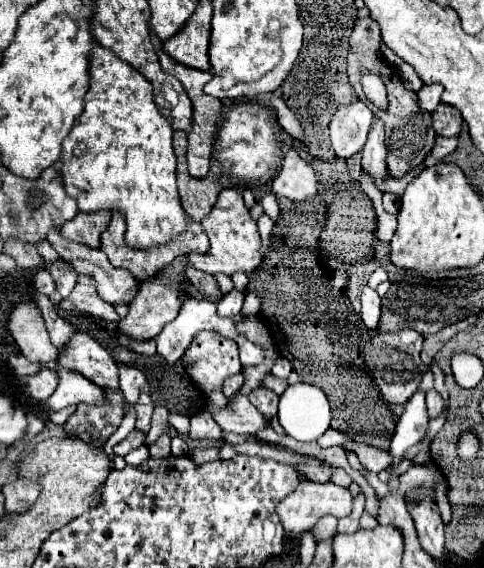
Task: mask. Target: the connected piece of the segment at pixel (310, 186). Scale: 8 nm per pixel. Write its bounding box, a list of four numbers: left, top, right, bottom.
[271,150,317,200]

